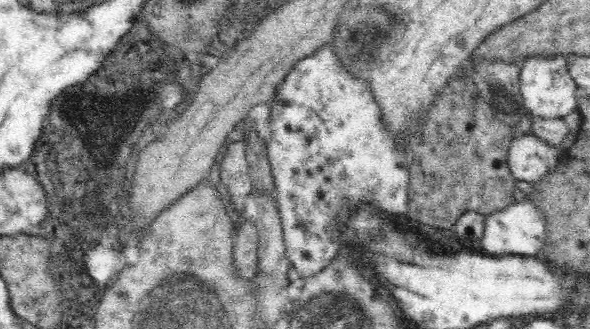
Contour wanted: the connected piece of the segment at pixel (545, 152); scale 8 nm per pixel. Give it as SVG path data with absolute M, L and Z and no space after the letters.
M533 134L516 136L508 151L510 171L516 180L539 182L548 172L555 170L562 150L546 144Z

